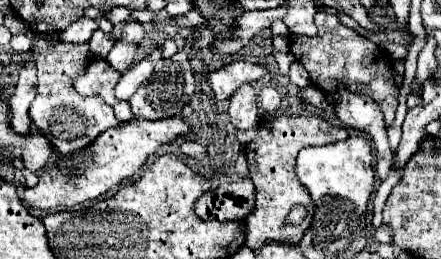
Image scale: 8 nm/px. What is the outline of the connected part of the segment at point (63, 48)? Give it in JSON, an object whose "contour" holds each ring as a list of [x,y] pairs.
{"contour":[[[34,37],[34,43],[42,43],[42,53],[38,55],[38,63],[40,63],[40,89],[38,89],[38,95],[36,95],[34,103],[30,105],[30,119],[38,127],[40,133],[48,135],[50,143],[54,143],[58,153],[70,155],[70,153],[82,151],[84,147],[92,145],[92,141],[102,131],[120,125],[120,121],[114,117],[112,107],[108,103],[104,103],[104,99],[100,95],[84,97],[84,95],[78,95],[78,91],[72,87],[72,81],[78,77],[78,73],[82,73],[88,67],[88,59],[92,57],[88,43],[50,43],[44,37]]]}

